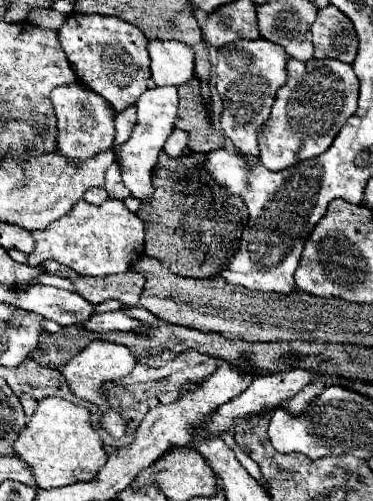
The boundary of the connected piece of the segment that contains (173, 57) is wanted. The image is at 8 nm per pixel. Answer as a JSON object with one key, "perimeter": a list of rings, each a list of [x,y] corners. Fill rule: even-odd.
{"perimeter":[[[151,40],[151,78],[157,86],[181,86],[195,76],[195,52],[175,40]]]}

